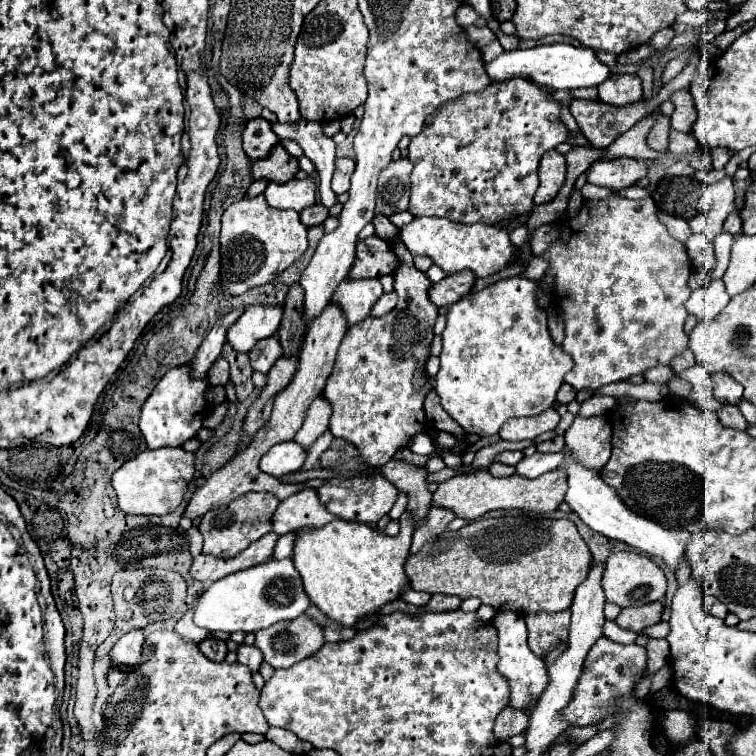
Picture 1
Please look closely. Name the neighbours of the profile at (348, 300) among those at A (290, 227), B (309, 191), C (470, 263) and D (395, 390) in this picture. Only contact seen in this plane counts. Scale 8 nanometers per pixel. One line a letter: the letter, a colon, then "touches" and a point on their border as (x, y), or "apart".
A: apart
B: apart
C: apart
D: touches (359, 322)

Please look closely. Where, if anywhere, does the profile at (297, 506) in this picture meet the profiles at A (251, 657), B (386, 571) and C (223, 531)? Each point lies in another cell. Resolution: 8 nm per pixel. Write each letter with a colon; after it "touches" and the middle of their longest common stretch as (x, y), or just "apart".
A: apart
B: touches (316, 526)
C: touches (272, 514)

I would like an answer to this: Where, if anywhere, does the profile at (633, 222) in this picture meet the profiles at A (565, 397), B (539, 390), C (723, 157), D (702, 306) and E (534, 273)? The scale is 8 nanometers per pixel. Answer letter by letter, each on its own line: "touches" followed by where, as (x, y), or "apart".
A: touches (571, 386)
B: touches (571, 360)
C: apart
D: touches (685, 303)
E: touches (549, 262)

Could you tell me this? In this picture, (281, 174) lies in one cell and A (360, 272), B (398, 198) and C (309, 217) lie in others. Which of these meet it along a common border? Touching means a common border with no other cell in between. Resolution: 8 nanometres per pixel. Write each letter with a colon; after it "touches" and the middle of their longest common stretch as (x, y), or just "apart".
A: apart
B: apart
C: apart

